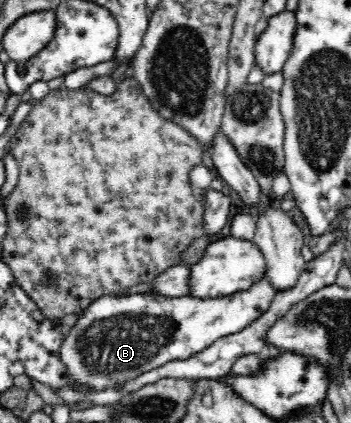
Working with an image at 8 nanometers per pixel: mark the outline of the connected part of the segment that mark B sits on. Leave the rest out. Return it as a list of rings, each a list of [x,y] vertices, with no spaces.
[[[261,276],[260,280],[253,282],[246,290],[236,291],[231,295],[215,299],[193,299],[186,295],[181,297],[163,297],[162,295],[155,295],[150,292],[127,294],[125,296],[101,296],[88,305],[75,325],[70,329],[69,333],[65,335],[65,341],[63,341],[63,347],[61,347],[61,356],[72,375],[72,379],[74,379],[76,383],[89,385],[99,392],[105,389],[111,389],[111,387],[117,387],[117,383],[125,383],[125,381],[129,381],[129,379],[133,379],[133,377],[139,377],[139,374],[145,373],[145,371],[151,371],[151,369],[155,369],[155,367],[162,367],[165,363],[171,361],[185,361],[185,359],[189,359],[189,357],[201,353],[201,351],[213,345],[218,339],[243,331],[245,327],[249,327],[251,323],[255,323],[261,315],[265,315],[265,312],[271,307],[271,303],[273,303],[273,299],[275,299],[276,293],[276,289],[269,283],[266,276]]]

